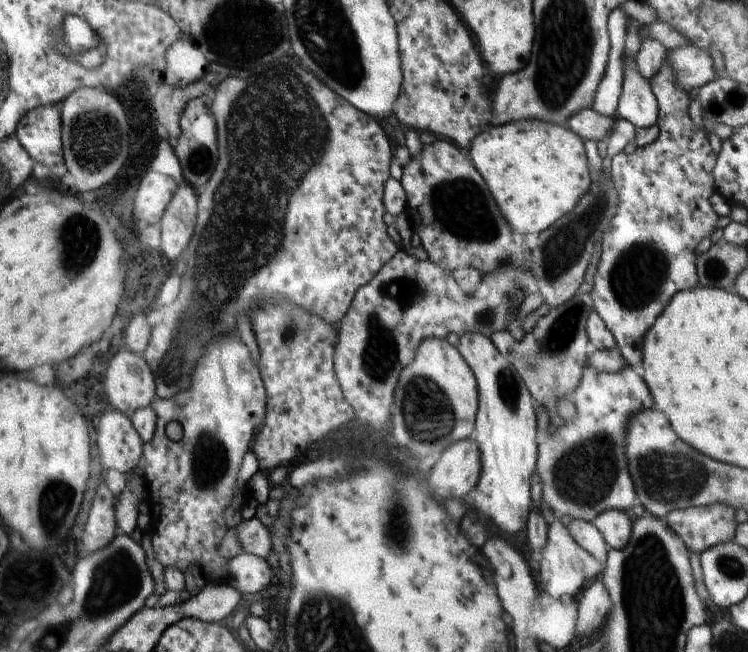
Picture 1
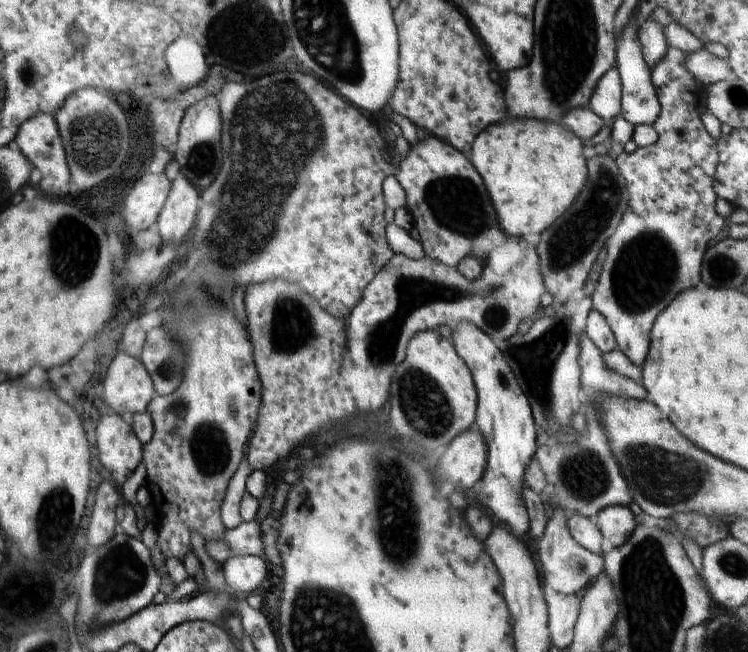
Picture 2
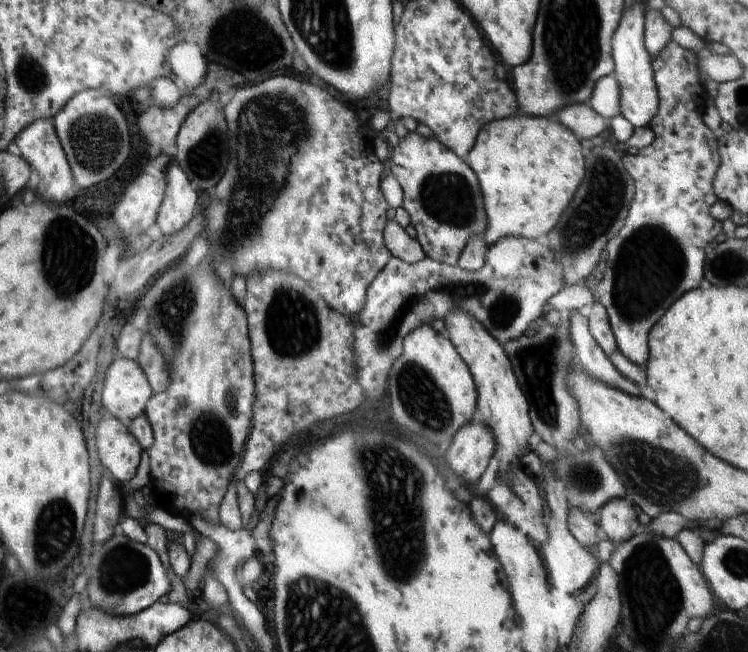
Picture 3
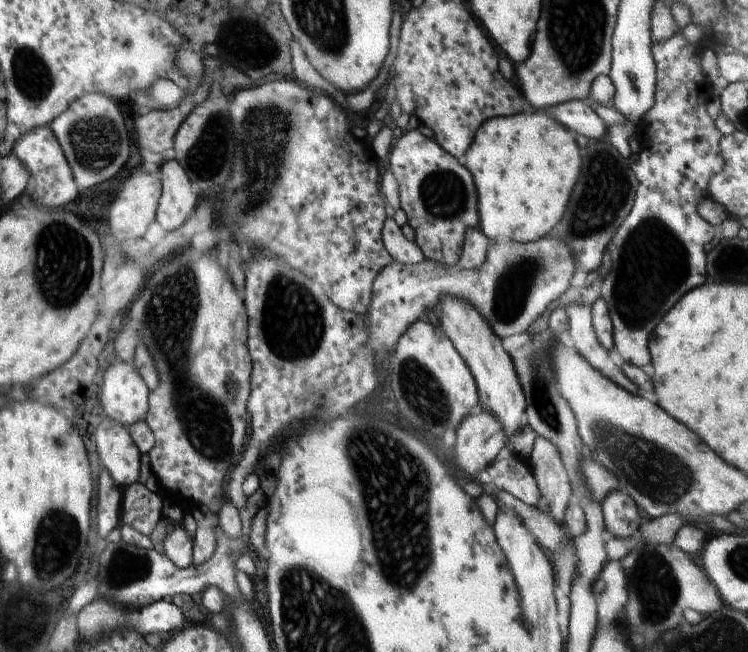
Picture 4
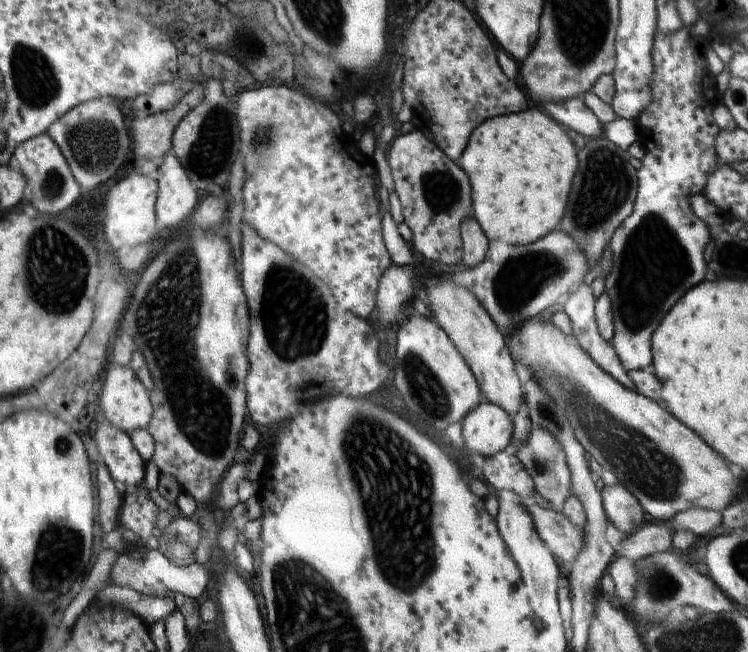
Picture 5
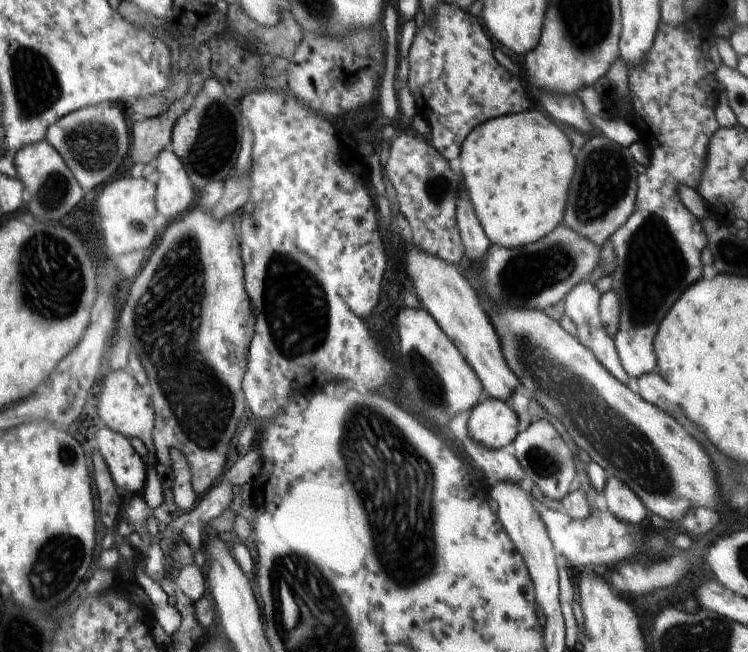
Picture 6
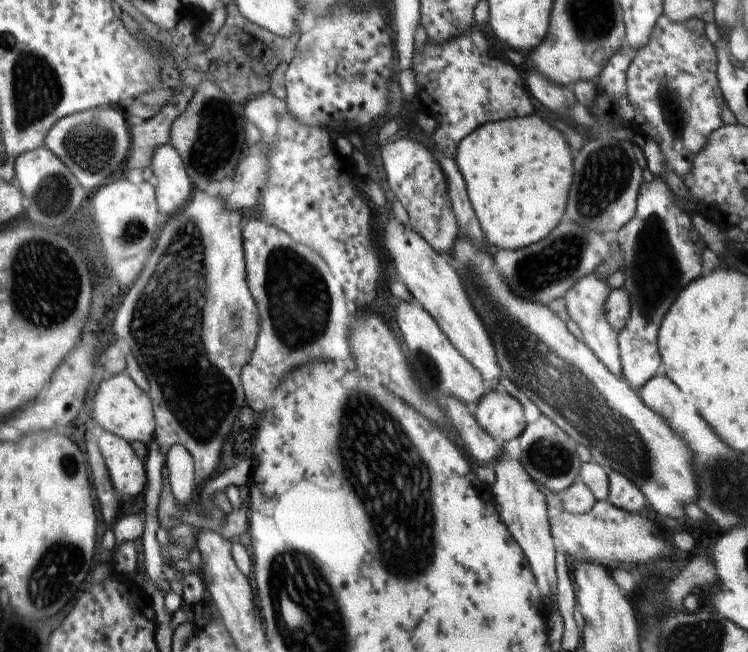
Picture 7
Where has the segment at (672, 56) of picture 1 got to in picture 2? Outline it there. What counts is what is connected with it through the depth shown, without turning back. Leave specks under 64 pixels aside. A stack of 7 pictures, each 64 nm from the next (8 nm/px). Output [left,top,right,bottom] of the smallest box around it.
[686,49,732,84]

